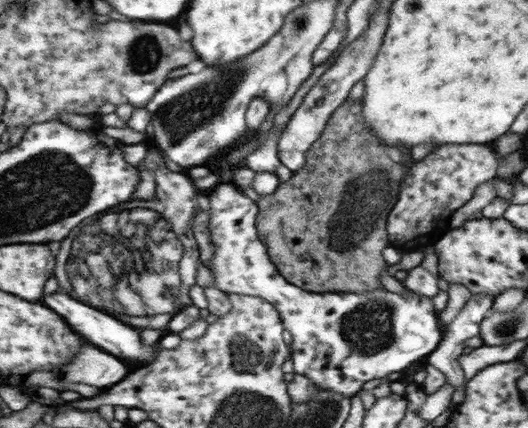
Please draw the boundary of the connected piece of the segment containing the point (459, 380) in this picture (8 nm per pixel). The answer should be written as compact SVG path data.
M490 294L471 295L452 321L444 326L443 340L428 355L428 363L443 372L454 390L464 383L457 357L466 340L479 336L479 323L493 304L493 298Z

